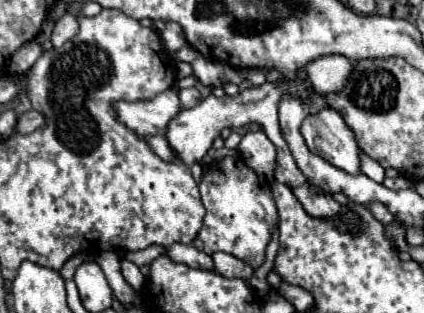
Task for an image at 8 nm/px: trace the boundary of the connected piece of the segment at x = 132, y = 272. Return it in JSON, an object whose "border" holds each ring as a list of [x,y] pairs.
{"border":[[[128,259],[122,261],[122,275],[124,275],[126,283],[128,283],[132,289],[142,289],[142,285],[144,285],[144,275],[140,273],[140,269],[138,269],[132,261],[128,261]]]}

